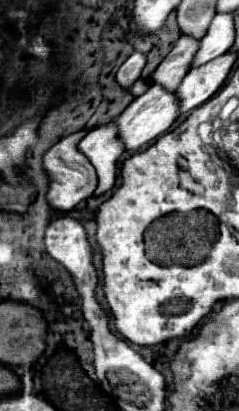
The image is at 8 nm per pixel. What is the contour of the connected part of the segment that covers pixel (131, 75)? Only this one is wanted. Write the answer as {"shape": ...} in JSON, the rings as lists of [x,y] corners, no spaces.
{"shape":[[[133,52],[117,70],[117,82],[121,88],[129,88],[135,80],[141,78],[141,70],[145,66],[145,56],[141,52]]]}

